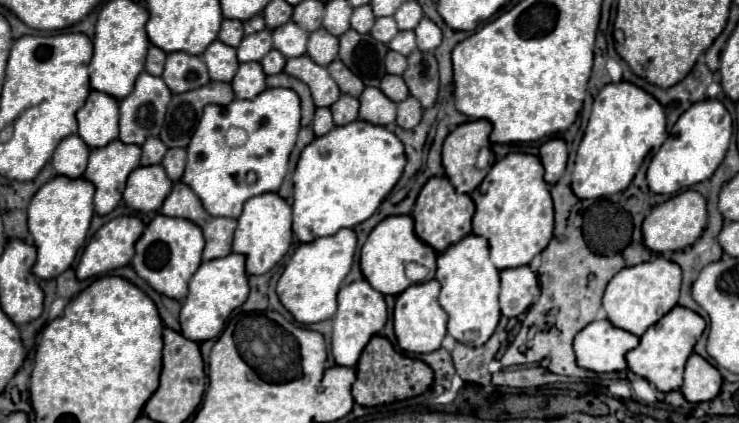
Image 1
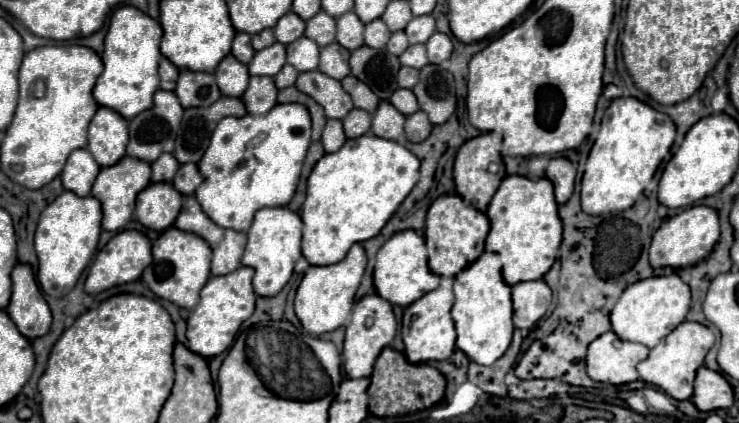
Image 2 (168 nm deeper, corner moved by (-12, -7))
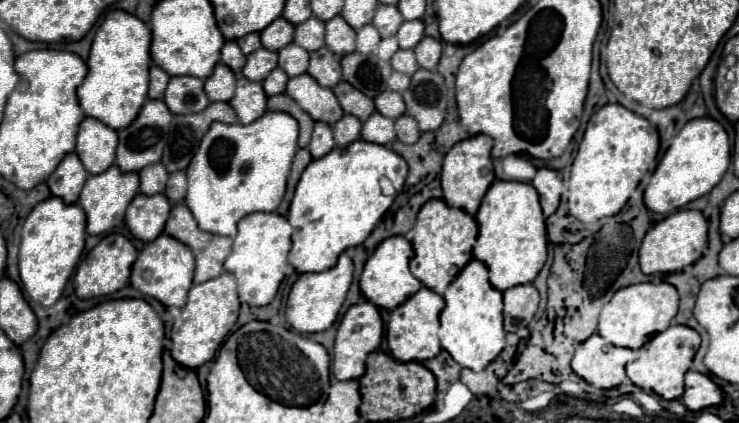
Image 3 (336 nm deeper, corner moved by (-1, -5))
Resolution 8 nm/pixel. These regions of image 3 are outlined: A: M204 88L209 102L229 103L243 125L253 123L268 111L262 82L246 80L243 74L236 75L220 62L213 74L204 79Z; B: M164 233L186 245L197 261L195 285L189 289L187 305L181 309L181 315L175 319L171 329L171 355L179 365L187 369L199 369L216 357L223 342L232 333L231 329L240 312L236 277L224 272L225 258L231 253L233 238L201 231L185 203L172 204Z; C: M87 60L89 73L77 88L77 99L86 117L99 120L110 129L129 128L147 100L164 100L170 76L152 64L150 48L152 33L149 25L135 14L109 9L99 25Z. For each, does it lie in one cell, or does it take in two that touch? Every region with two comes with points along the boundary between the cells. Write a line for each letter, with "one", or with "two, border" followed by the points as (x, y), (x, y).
A: two, border (237, 75), (235, 90), (228, 102)
B: two, border (224, 272), (203, 282), (198, 282), (195, 285)
C: two, border (152, 64), (149, 67), (148, 99)

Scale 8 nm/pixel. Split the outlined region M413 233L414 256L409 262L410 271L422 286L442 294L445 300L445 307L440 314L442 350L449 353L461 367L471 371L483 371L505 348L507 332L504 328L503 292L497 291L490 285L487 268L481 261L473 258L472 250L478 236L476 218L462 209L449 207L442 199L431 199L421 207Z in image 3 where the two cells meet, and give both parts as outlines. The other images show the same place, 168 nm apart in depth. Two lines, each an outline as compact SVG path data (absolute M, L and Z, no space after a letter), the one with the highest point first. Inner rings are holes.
M431 199L421 207L413 233L414 256L409 262L411 273L422 286L437 294L444 294L465 265L474 259L472 250L478 236L476 218L462 209L449 207L442 199Z
M474 258L465 265L442 297L445 300L440 314L442 350L449 353L461 367L483 371L506 346L503 292L490 285L487 268Z

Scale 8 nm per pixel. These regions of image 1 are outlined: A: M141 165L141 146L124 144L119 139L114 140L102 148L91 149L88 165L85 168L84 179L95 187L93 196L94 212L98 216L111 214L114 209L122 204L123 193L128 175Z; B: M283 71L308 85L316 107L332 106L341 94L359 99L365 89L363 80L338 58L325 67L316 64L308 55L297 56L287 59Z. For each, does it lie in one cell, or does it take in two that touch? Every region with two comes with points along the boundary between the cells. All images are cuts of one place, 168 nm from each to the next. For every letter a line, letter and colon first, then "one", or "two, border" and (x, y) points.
A: one
B: two, border (327, 67), (327, 72), (341, 93)

